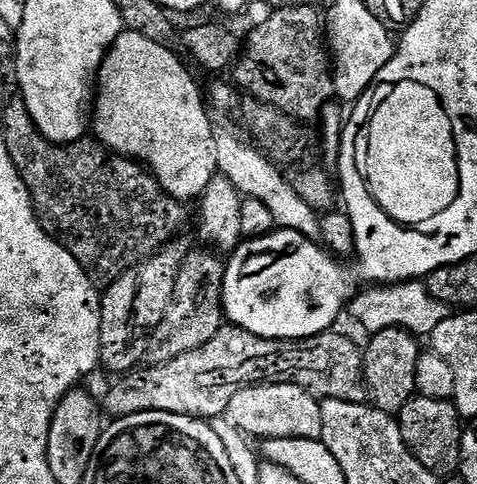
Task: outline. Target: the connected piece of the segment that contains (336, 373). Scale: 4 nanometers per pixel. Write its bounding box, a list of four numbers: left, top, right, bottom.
[104,326,368,421]

